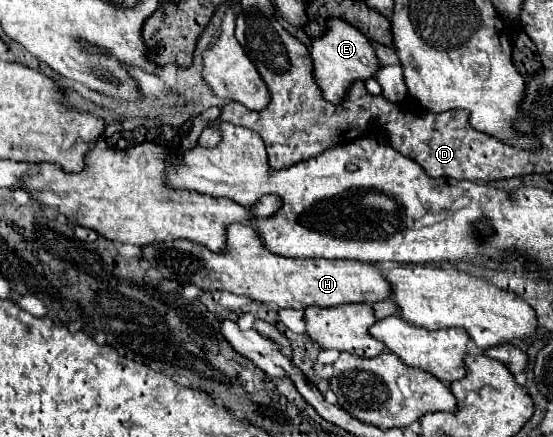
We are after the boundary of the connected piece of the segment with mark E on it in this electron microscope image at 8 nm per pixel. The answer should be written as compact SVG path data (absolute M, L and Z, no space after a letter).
M329 18L325 34L319 38L311 38L309 54L311 54L311 62L313 62L315 82L319 84L323 98L333 104L341 102L347 88L355 80L367 80L371 76L375 76L375 72L379 70L379 62L377 62L371 42L355 26L351 26L349 22L345 22L341 18Z

